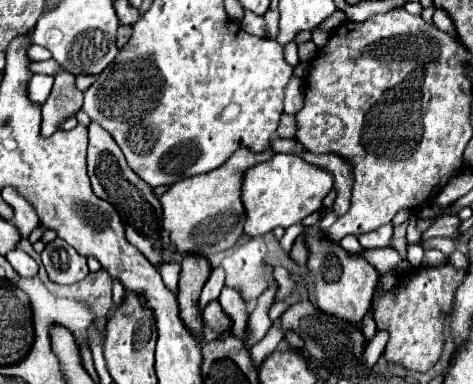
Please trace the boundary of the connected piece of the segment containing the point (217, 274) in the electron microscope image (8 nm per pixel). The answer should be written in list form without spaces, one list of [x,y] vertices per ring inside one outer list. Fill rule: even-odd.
[[[215,267],[215,269],[211,271],[209,281],[205,283],[205,287],[203,287],[203,291],[201,291],[201,297],[199,297],[199,313],[203,313],[205,303],[209,303],[209,301],[213,301],[213,299],[219,297],[219,293],[221,293],[221,289],[223,289],[223,285],[225,285],[223,279],[225,279],[223,269],[221,269],[221,267]]]

